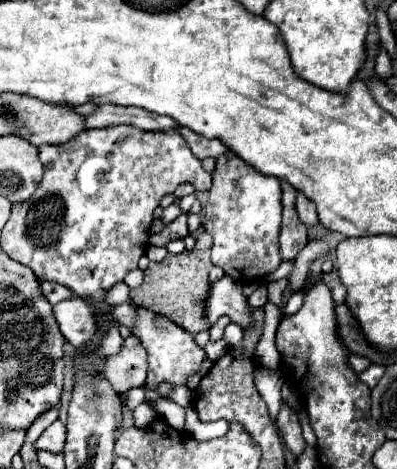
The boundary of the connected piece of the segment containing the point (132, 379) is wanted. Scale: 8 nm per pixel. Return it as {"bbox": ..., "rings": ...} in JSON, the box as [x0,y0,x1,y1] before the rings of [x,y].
{"bbox":[101,336,147,394],"rings":[[[129,336],[123,340],[115,356],[107,356],[101,368],[101,378],[109,380],[117,394],[127,394],[131,388],[143,386],[147,378],[147,352],[139,338]]]}

